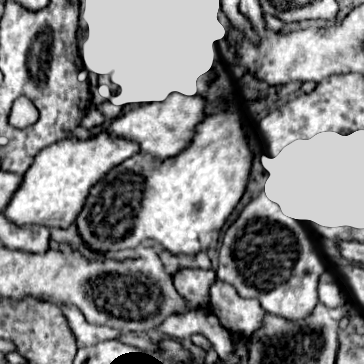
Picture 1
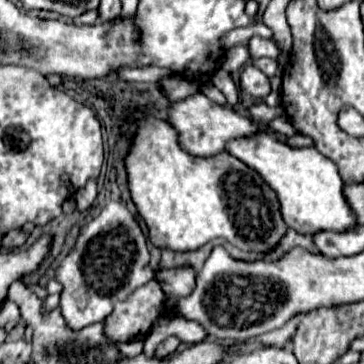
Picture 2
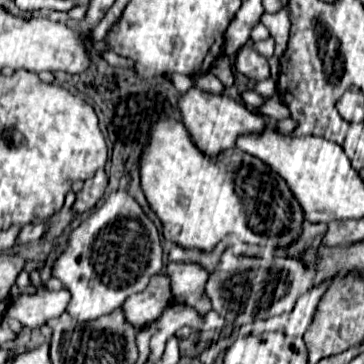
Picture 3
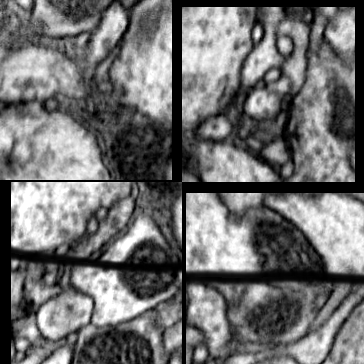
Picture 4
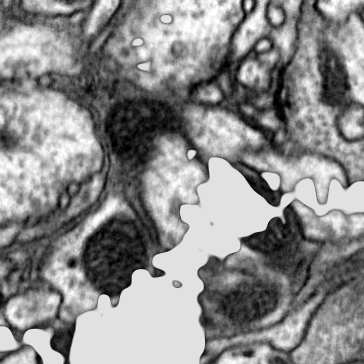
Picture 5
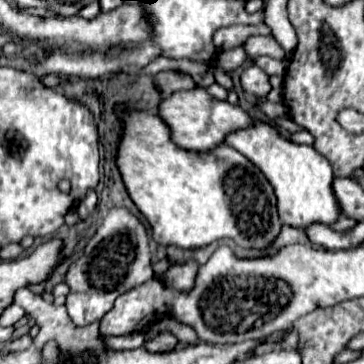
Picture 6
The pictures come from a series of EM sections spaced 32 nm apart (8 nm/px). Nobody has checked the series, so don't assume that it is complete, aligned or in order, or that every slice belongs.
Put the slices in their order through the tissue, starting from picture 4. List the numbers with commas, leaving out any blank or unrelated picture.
4, 5, 3, 1, 2, 6

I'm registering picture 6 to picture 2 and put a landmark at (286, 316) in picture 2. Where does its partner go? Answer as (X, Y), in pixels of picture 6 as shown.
(288, 315)

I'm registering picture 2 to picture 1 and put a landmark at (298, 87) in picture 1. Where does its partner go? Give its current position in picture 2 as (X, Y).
(61, 80)

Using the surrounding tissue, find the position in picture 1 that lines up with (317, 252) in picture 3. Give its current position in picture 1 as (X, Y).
(59, 262)

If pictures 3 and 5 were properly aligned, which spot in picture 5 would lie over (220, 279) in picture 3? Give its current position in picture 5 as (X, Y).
(211, 289)

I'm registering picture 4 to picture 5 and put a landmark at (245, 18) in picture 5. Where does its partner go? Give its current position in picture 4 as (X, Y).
(253, 47)

